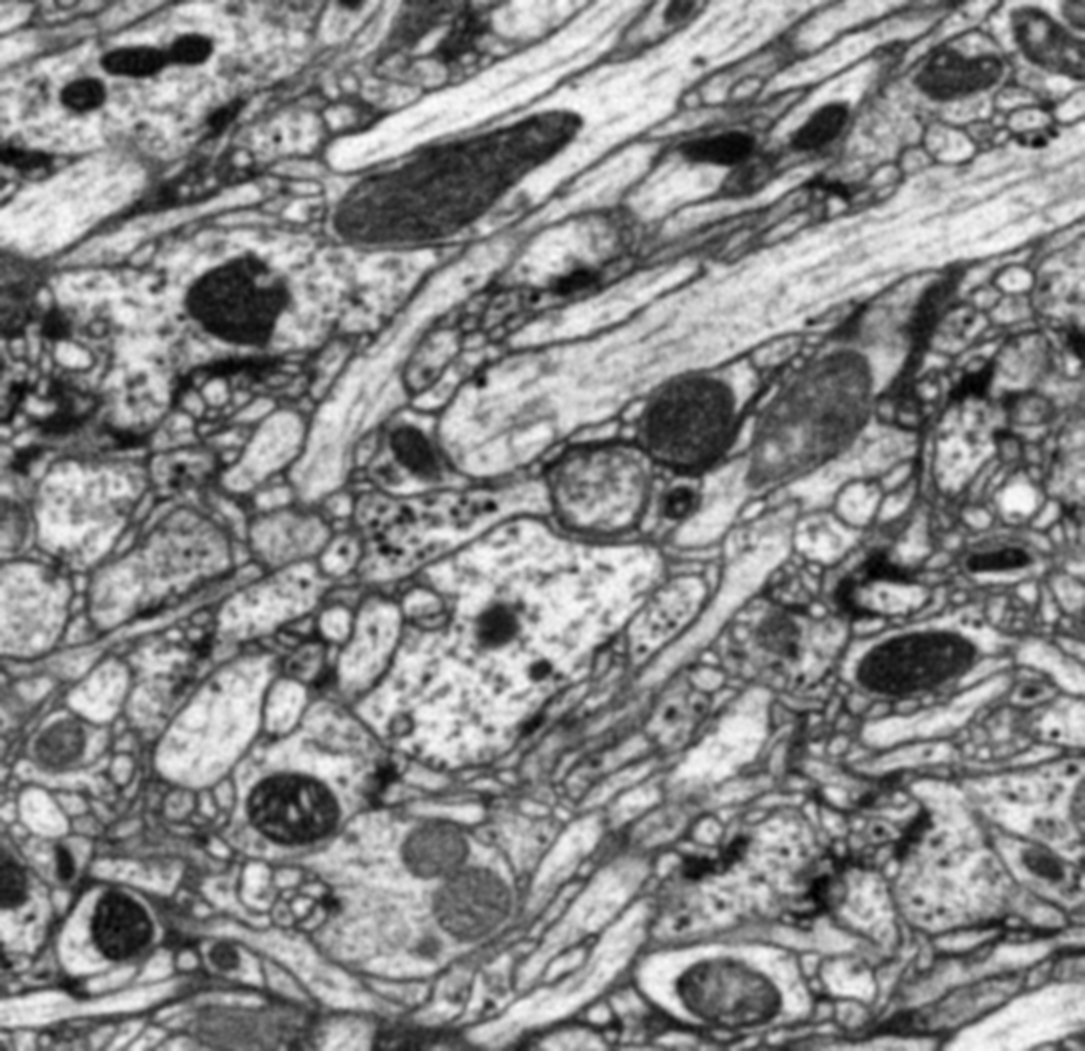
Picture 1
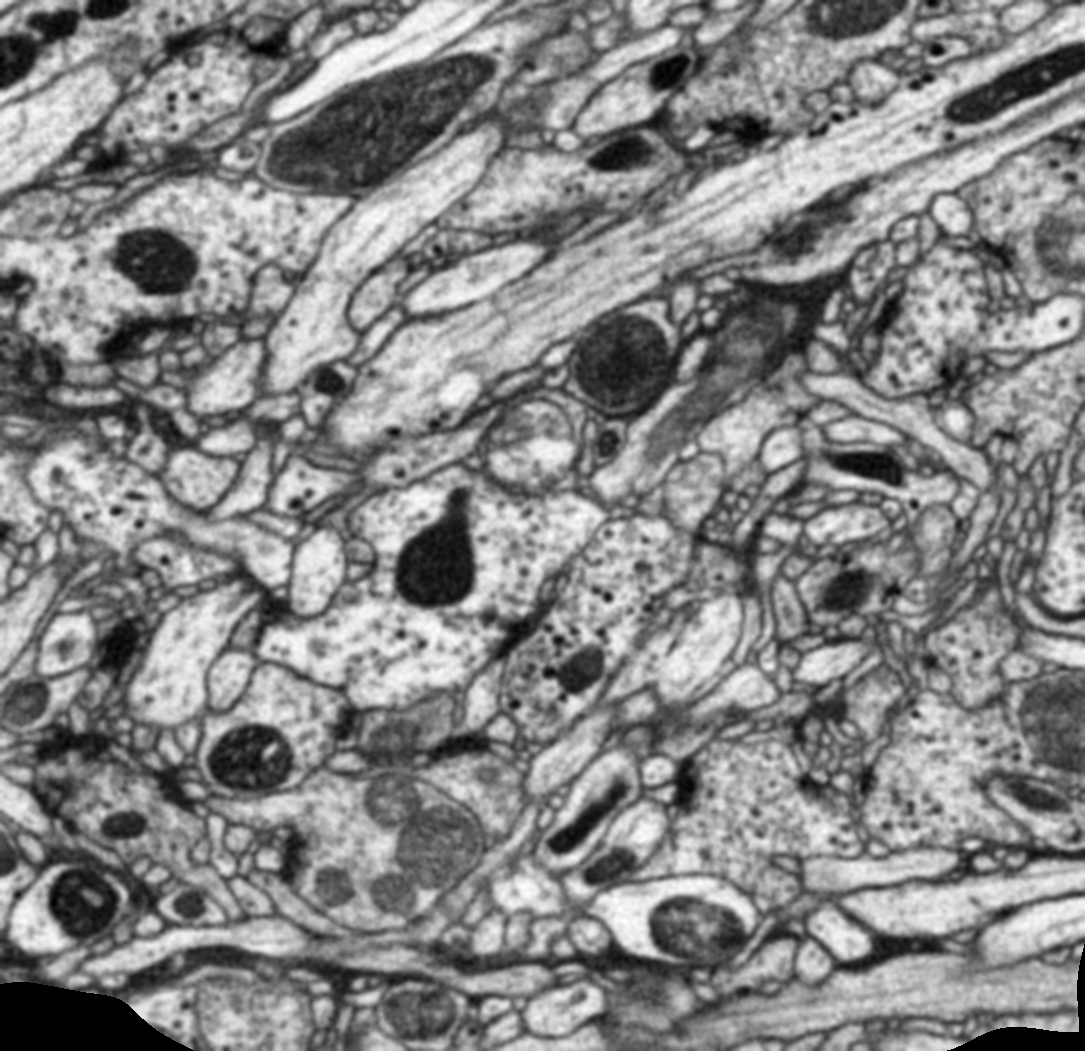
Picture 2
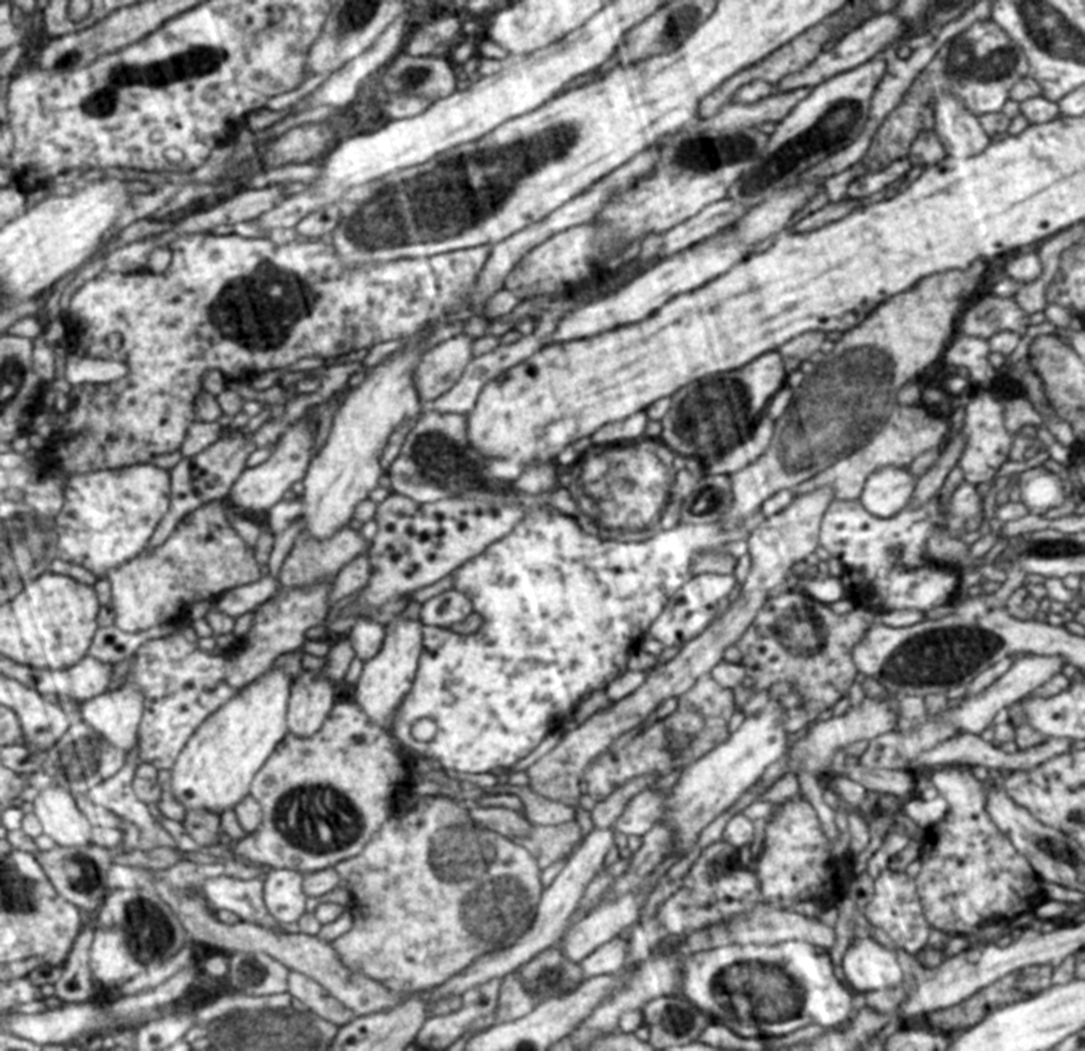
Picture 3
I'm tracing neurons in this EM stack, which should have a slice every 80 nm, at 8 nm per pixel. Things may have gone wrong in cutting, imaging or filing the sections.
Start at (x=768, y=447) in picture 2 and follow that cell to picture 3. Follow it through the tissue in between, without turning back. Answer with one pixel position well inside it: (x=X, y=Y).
(x=886, y=493)

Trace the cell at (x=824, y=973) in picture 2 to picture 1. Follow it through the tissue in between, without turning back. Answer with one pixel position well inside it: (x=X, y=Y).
(x=849, y=1015)

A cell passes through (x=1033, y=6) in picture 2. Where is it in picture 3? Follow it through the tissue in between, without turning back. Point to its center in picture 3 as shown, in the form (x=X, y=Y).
(x=1076, y=103)

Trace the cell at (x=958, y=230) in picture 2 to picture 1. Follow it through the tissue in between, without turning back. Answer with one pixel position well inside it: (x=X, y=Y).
(x=1013, y=280)

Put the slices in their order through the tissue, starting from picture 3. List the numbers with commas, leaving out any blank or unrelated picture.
3, 1, 2

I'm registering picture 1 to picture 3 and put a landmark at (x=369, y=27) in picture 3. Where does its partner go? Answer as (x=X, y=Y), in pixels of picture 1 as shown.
(x=358, y=22)

